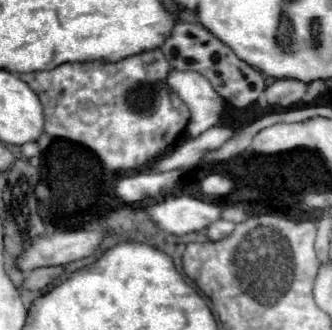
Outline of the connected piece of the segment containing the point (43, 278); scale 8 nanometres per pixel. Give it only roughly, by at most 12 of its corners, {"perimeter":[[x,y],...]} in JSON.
{"perimeter":[[37,268],[25,274],[25,290],[45,290],[63,268]]}

